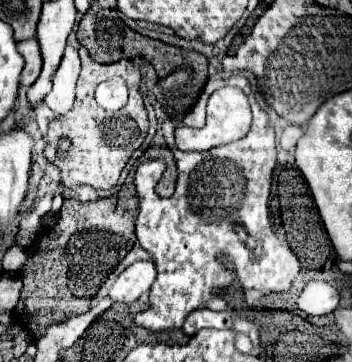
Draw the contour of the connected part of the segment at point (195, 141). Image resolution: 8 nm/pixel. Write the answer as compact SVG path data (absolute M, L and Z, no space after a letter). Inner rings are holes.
M228 86L224 89L224 96L209 98L207 124L201 130L179 126L175 132L175 142L181 150L199 150L201 152L201 150L209 150L213 146L235 142L235 140L243 138L249 132L249 126L251 126L251 108L249 108L249 100L247 100L245 92L237 87Z

